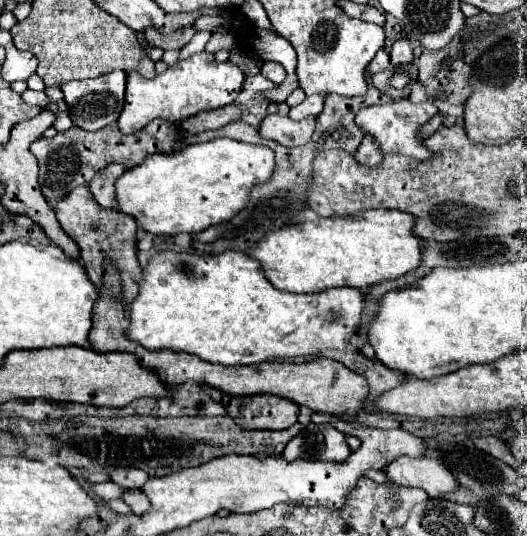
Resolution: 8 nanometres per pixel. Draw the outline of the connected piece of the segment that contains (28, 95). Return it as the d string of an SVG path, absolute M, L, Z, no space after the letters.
M26 90L26 92L22 94L22 100L24 100L26 104L40 106L40 108L46 108L46 106L52 102L44 92L34 92L34 90Z

